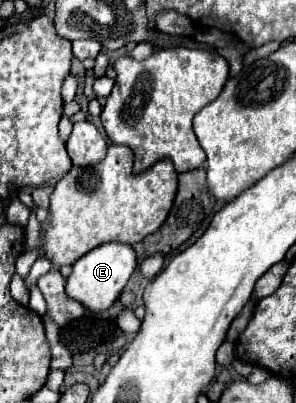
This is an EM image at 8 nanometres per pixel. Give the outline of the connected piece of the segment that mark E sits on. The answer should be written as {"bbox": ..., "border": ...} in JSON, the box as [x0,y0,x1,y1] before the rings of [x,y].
{"bbox":[66,243,136,313],"border":[[[104,243],[74,263],[72,273],[66,279],[66,295],[72,297],[74,301],[80,301],[86,309],[90,309],[94,313],[106,311],[116,303],[116,299],[120,297],[120,293],[122,293],[124,285],[128,283],[134,269],[136,269],[136,253],[130,245],[124,245],[124,243],[106,245]]]}

